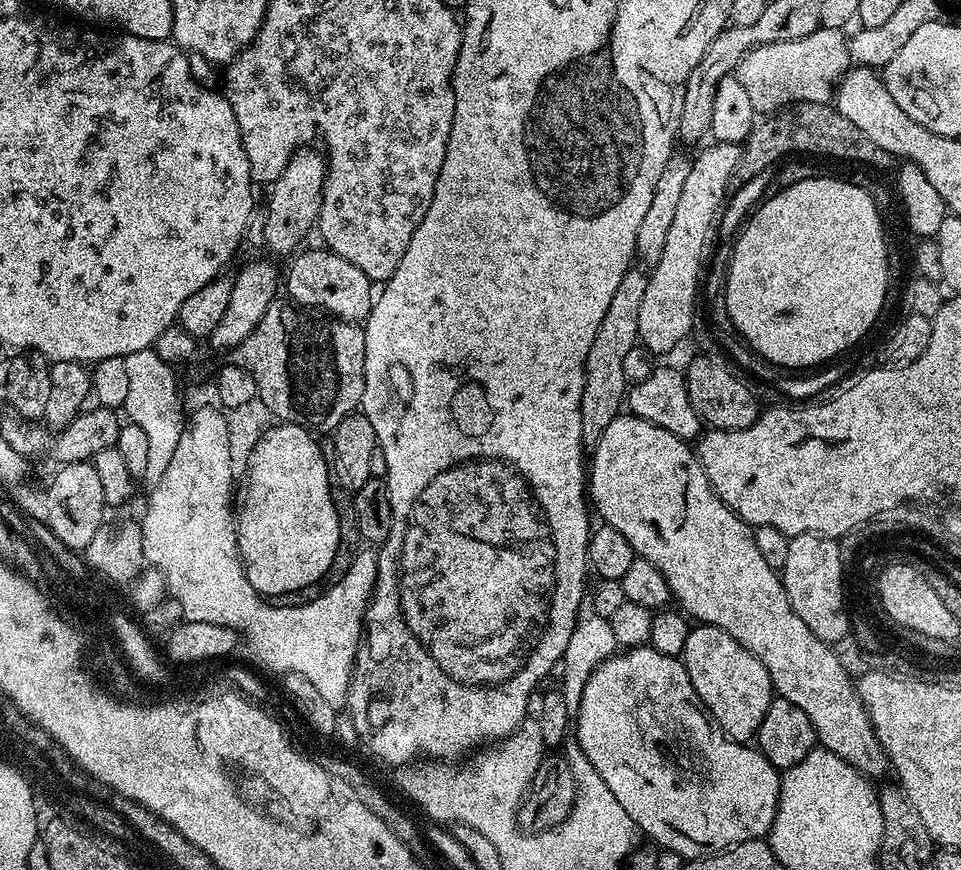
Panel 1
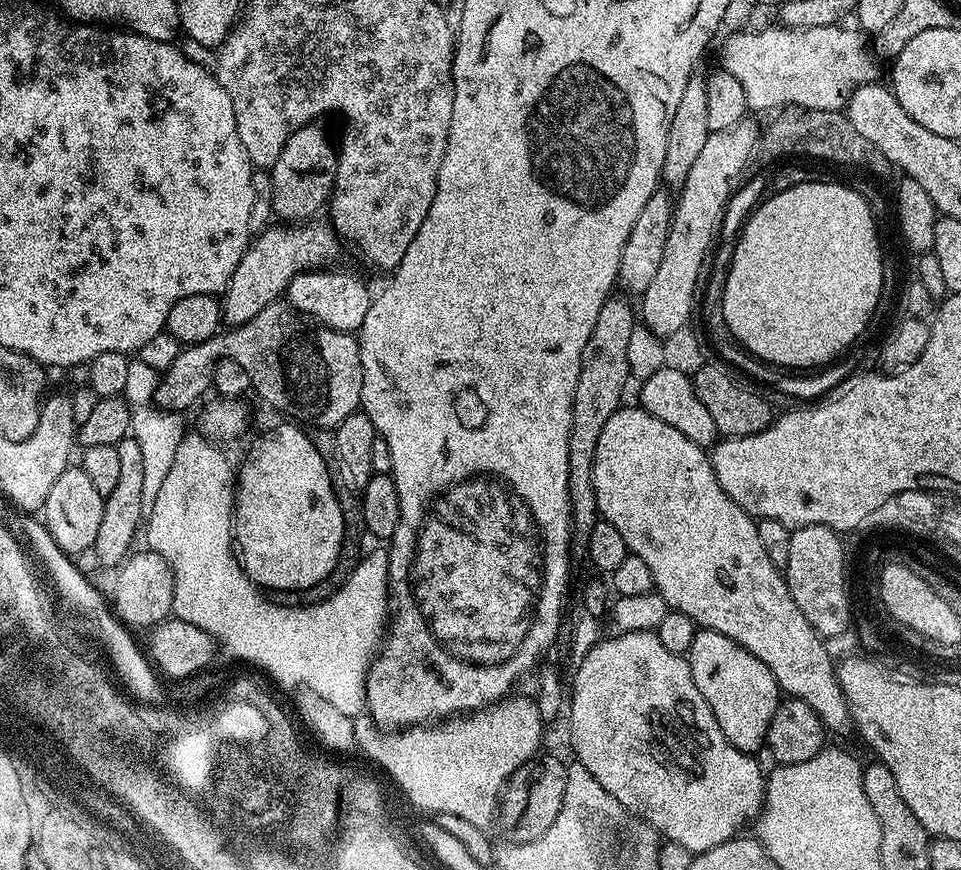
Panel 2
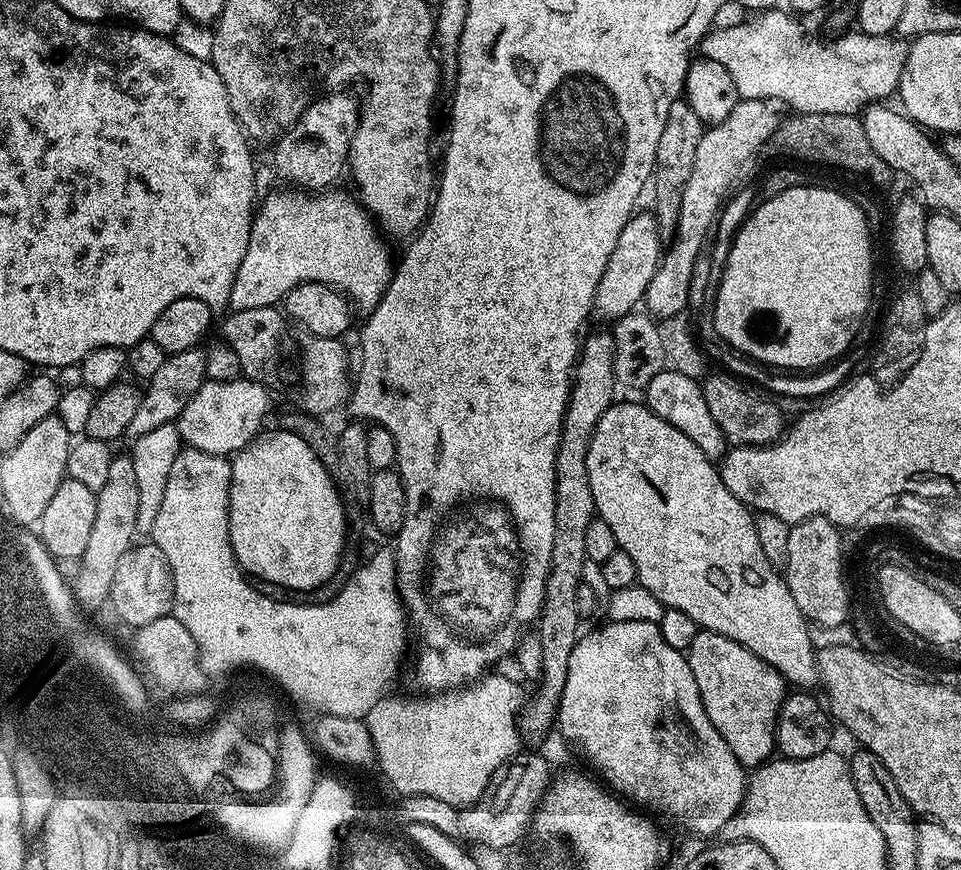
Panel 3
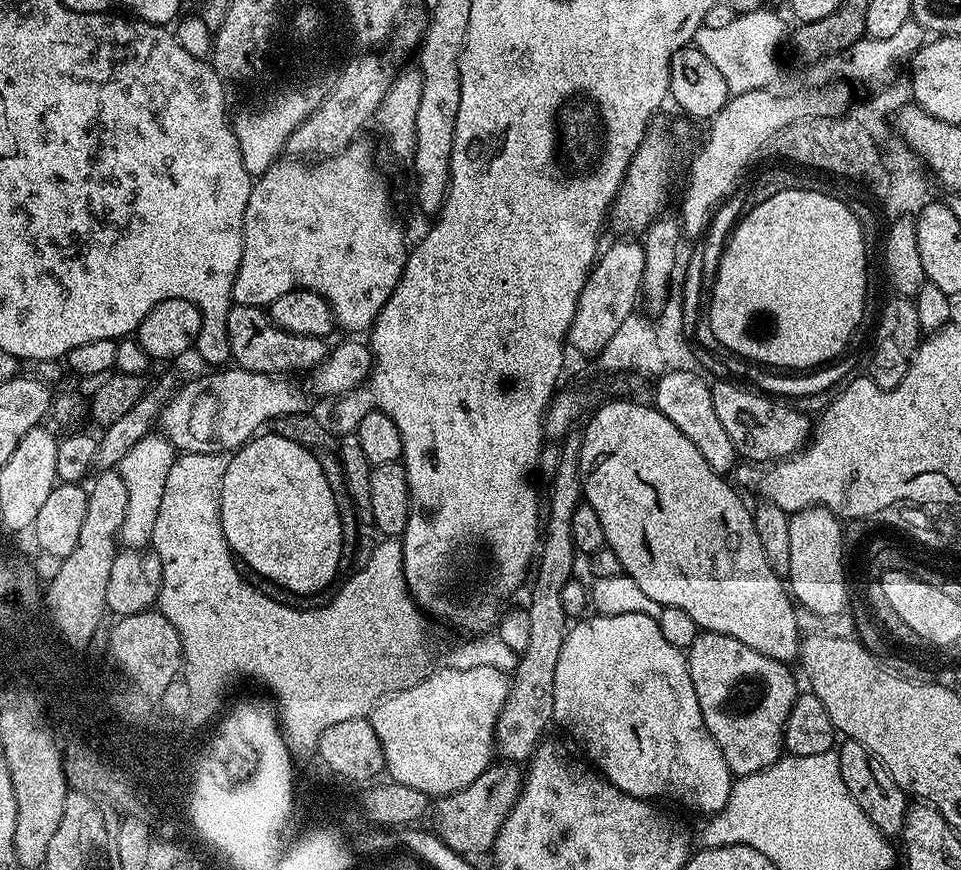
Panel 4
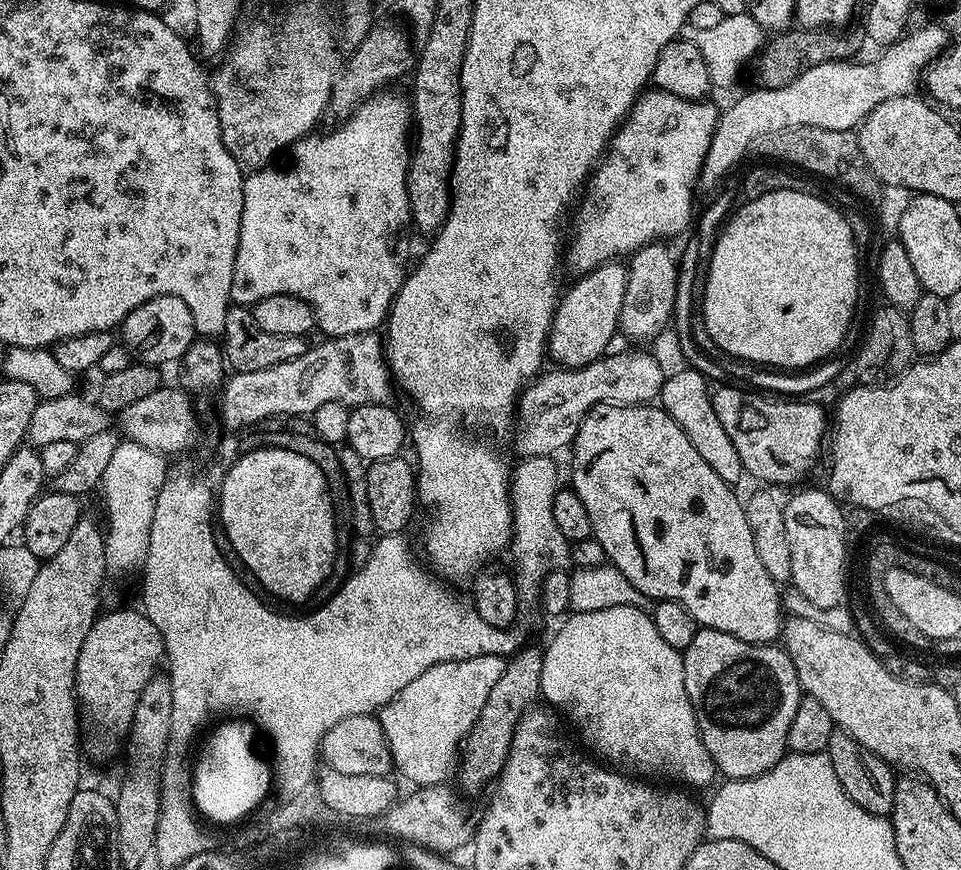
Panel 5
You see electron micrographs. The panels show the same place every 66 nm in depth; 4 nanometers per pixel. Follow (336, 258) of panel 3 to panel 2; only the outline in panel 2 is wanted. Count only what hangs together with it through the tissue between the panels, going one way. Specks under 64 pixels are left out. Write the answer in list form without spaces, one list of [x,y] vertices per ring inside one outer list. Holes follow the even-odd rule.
[[[276,222],[260,237],[249,243],[242,254],[242,262],[238,262],[238,270],[228,283],[228,289],[222,294],[222,320],[228,328],[237,328],[258,310],[270,306],[287,293],[288,284],[300,272],[310,272],[313,268],[322,268],[333,263],[332,260],[340,252],[341,237],[335,228],[327,223],[317,222]]]

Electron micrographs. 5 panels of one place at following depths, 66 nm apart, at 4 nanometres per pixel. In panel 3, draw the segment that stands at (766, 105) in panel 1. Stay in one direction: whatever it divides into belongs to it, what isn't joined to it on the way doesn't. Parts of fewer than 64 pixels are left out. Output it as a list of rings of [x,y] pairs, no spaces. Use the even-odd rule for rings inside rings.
[[[780,11],[762,12],[746,19],[742,25],[726,29],[713,27],[698,45],[703,59],[726,66],[730,78],[734,78],[734,86],[738,86],[741,100],[781,100],[782,103],[789,104],[791,111],[796,114],[825,112],[854,116],[863,113],[866,106],[872,103],[887,101],[887,96],[899,89],[902,70],[908,57],[907,39],[871,36],[859,30],[849,30],[835,38],[828,38],[832,40],[819,40],[816,36],[804,33],[804,28],[796,21],[799,19],[795,15]]]

